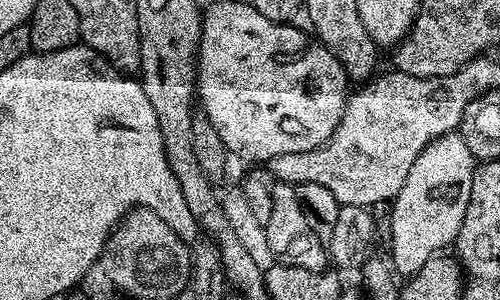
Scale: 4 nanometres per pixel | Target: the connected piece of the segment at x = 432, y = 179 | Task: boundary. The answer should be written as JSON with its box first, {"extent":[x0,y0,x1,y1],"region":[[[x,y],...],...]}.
{"extent":[391,133,477,276],"region":[[[449,133],[435,139],[422,150],[411,166],[407,182],[391,208],[391,254],[394,271],[410,276],[423,264],[456,241],[471,196],[471,182],[477,161],[460,133]]]}

